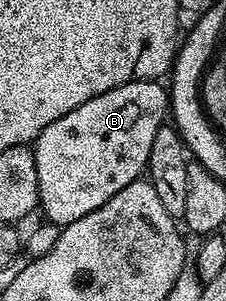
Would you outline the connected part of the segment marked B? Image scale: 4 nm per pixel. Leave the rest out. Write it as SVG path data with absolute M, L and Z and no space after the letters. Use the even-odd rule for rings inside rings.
M140 79L83 101L79 109L51 121L32 144L39 181L39 211L50 223L74 223L99 209L119 189L142 178L149 166L155 133L170 110L170 96L157 81Z

